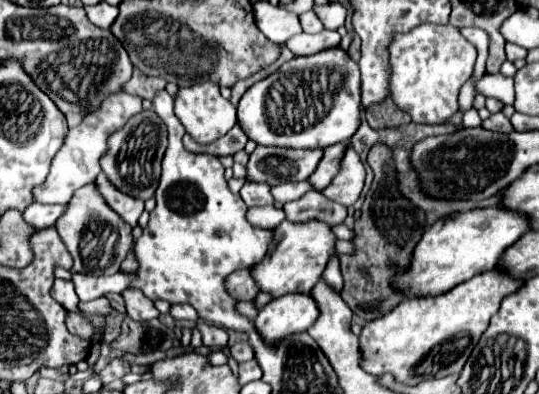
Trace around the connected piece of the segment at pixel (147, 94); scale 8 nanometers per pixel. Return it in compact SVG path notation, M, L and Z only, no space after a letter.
M139 69L133 71L133 77L129 79L129 83L125 83L125 91L131 95L139 95L143 99L153 99L155 91L163 91L165 89L165 81L159 77L147 77L143 75Z

